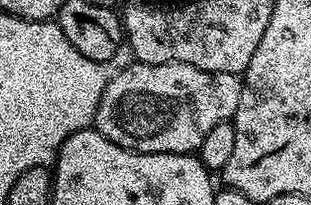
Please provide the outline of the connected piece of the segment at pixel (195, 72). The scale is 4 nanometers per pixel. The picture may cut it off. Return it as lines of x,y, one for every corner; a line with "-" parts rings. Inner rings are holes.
132,62
129,68
120,68
116,77
108,81
106,90
102,90
102,98
98,102
94,127
103,139
114,142
117,148
128,148
132,152
183,152
192,154
202,146
202,138
206,138
206,134
210,134
210,130
214,130
214,126
229,123
235,117
238,110
241,83
240,76
235,76
229,72
198,70
198,66
190,66
189,64
141,64

